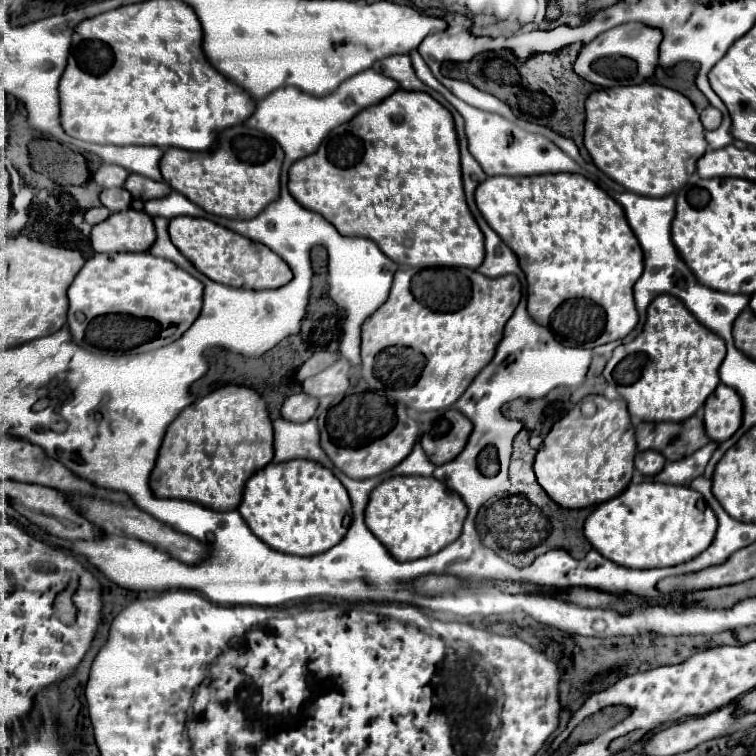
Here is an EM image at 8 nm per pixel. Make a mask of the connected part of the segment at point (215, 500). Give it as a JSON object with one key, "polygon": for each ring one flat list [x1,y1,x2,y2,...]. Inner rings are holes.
{"polygon":[[224,385,180,411,168,425,156,467,150,475,150,489,156,497,176,497,200,503,215,511,234,511,242,501,244,483,274,457,272,420,262,397,244,385]]}

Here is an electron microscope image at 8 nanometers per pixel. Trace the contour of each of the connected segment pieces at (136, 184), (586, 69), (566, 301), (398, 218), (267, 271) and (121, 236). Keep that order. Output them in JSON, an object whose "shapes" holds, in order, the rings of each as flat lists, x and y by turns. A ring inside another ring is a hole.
{"shapes":[[[128,175,124,187,140,201,148,201,148,199,160,199,164,195,170,193,170,187,166,183,158,183,158,181,152,181,152,179,146,179,142,175]],[[626,23,598,35,592,43,584,45,576,59,576,73,600,87,616,87,616,85,638,85,644,83,658,65,658,47,660,47,660,31,652,27,644,27,642,23]],[[572,173,534,175,534,177,488,177,476,189,474,199,476,199,476,207,480,209,482,217,500,235,500,239,514,251,514,255,518,257,520,269,526,273,526,281,528,281,528,313,532,315,532,319,536,319,536,323,548,327,548,331,552,331,560,343,570,345,570,347,594,349,598,345,604,345,604,343,610,343,610,341,616,341,616,339,624,339,636,327,638,311,634,307,632,287,638,281,638,277,642,275,642,271,644,271,640,243,638,243,636,235,632,233,632,229,630,229,630,225,626,221,624,209,610,195,606,195,594,181,586,179,584,175,572,175]],[[398,89,396,93,392,93,388,99,384,99,382,103,368,107,364,111,360,111,352,121,340,125,338,129,334,129,322,143,320,149,316,149,316,153,298,159,292,167,290,167,290,181,288,181,288,191,290,195,306,209,320,213,326,221,330,221,340,235,358,235,358,237,366,237,372,239,384,255,388,255,394,263,398,263,399,269,425,269,431,267,441,268,461,268,476,269,480,267,480,263,484,261,484,235,480,231,480,227,476,225,466,199,464,199,464,189,462,189,462,171,460,171,460,151,458,151,458,139,456,139,456,131,454,131,454,121,452,115,448,111,444,111,444,107,432,99,428,93,408,93]],[[198,217,170,219,168,233,178,251,208,279,240,289,276,289,292,279,290,267,266,245,250,241,214,221]],[[144,211,110,213,104,223,92,227,92,249,98,253,110,251,148,251,156,239,152,219]]]}

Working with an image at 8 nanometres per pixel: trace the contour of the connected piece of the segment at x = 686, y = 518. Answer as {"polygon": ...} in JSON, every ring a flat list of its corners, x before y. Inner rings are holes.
{"polygon":[[661,482,630,485,622,495,600,503,584,523,584,537,606,559,630,569,672,567,698,557,714,539,716,515,690,487]]}

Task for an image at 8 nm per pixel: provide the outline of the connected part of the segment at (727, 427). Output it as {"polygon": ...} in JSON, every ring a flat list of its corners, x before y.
{"polygon":[[722,383,704,403,704,427,712,441,726,441,742,423,742,399]]}

